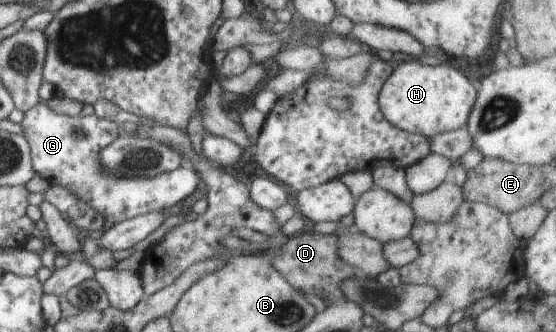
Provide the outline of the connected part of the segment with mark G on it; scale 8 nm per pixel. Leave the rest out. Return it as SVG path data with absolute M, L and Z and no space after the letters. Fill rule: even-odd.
M38 101L25 111L22 136L31 151L31 162L35 173L52 186L62 186L86 202L95 212L105 219L105 228L112 227L124 220L144 215L152 211L168 210L171 206L179 209L198 194L198 177L193 169L180 166L155 176L119 176L105 170L100 152L116 141L123 133L114 120L98 117L96 114L68 116L53 110L53 104ZM74 130L86 133L84 139L77 140Z

